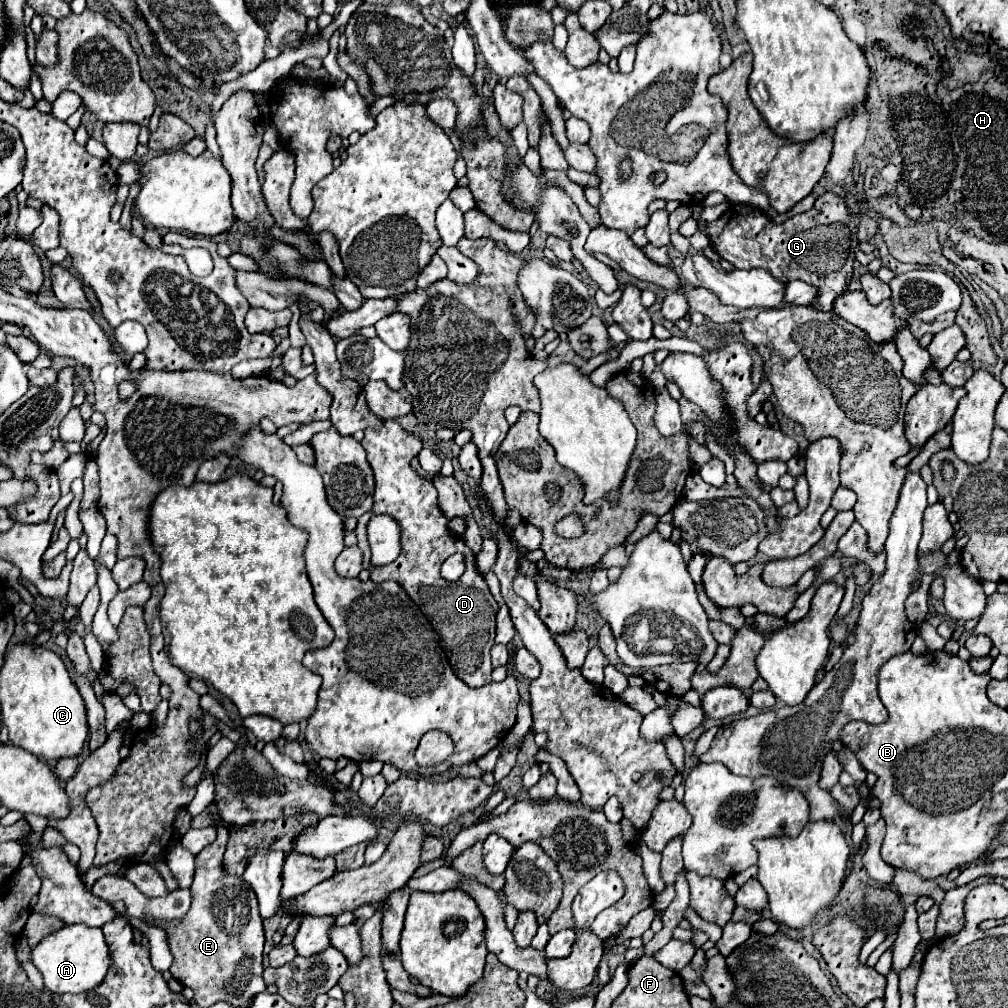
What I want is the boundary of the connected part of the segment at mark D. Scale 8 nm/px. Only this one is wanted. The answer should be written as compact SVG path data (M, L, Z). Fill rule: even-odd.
M384 420L382 428L366 428L362 446L368 454L368 462L374 470L376 492L374 492L374 510L358 518L356 536L358 548L364 554L364 568L370 570L372 582L396 580L408 596L420 606L420 610L428 616L432 628L440 634L440 640L448 652L448 662L456 676L464 680L470 688L480 688L492 682L492 664L490 664L490 648L494 646L494 628L496 628L496 612L498 604L488 590L484 576L476 568L476 560L472 550L464 544L462 538L452 538L448 532L448 518L440 512L436 500L436 488L432 478L418 476L410 468L410 460L416 458L422 450L422 442L408 434L396 420ZM374 514L392 516L402 532L400 532L400 556L384 566L372 566L370 552L366 552L366 526ZM454 552L464 554L466 570L458 582L446 582L440 576L442 562Z

